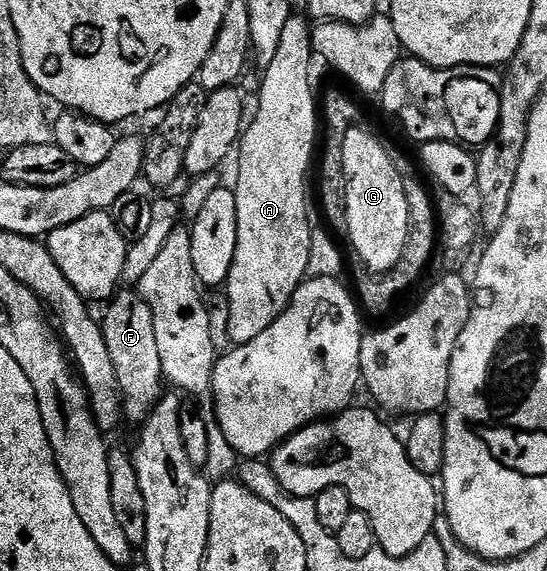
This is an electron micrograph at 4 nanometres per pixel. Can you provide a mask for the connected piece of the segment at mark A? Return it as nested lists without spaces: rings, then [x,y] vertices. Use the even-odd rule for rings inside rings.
[[[292,17],[284,26],[283,35],[280,38],[279,49],[276,50],[275,57],[272,58],[271,65],[263,71],[265,80],[261,83],[261,96],[257,99],[257,112],[252,112],[251,118],[248,120],[247,126],[244,128],[243,134],[239,140],[239,152],[241,156],[237,159],[237,184],[235,190],[237,192],[237,248],[235,249],[235,257],[231,265],[231,273],[229,279],[223,288],[225,299],[228,300],[230,307],[230,341],[233,345],[242,343],[250,343],[255,341],[255,337],[259,337],[259,333],[263,333],[274,323],[277,318],[283,314],[289,302],[293,300],[293,294],[297,292],[298,287],[305,282],[308,273],[308,254],[311,253],[311,237],[314,228],[309,225],[309,207],[305,204],[305,174],[309,171],[309,162],[314,162],[315,151],[313,155],[313,142],[319,139],[319,103],[313,100],[313,83],[309,80],[309,70],[315,64],[315,52],[313,50],[313,32],[311,23],[305,17]]]

